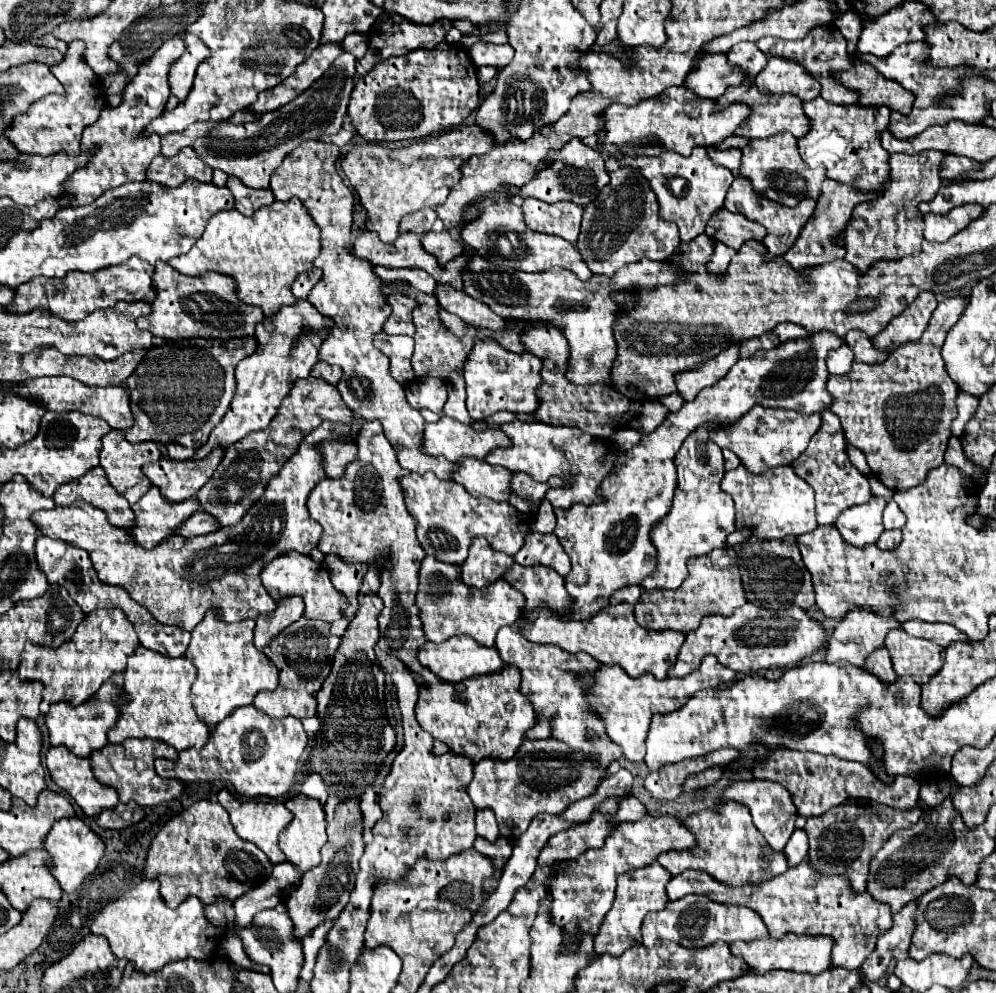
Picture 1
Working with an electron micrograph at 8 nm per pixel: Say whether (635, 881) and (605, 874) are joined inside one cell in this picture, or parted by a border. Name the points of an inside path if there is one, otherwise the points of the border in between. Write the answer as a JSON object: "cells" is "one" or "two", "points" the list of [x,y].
{"cells":"two","points":[[595,935],[599,932],[599,927],[605,915],[611,910],[616,891],[616,878],[620,874],[631,872],[631,869],[644,867],[657,860]]}

